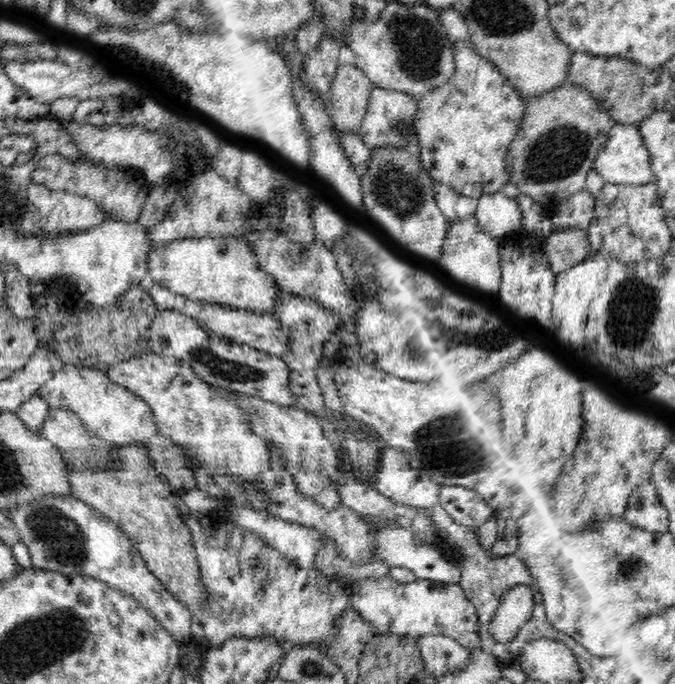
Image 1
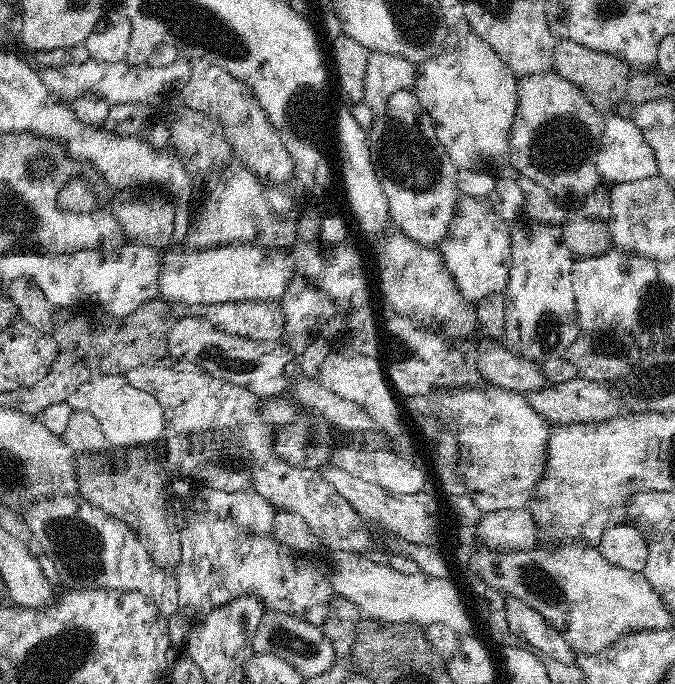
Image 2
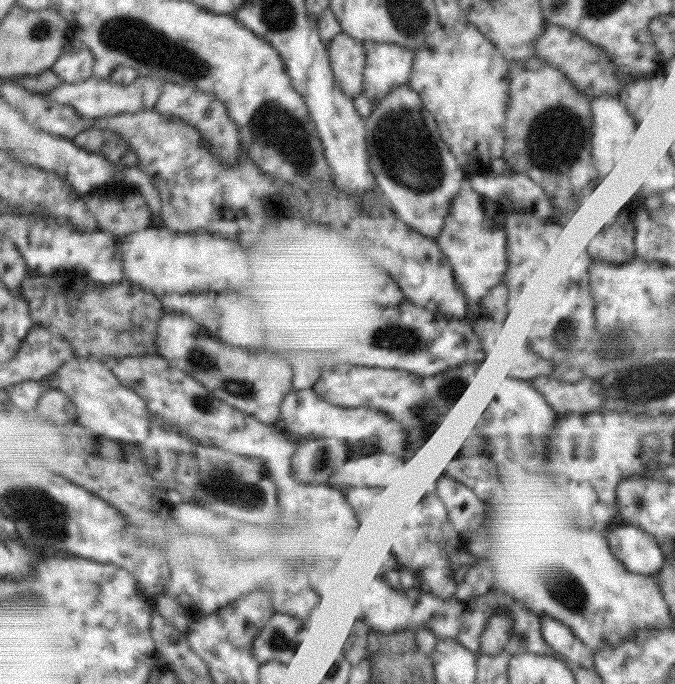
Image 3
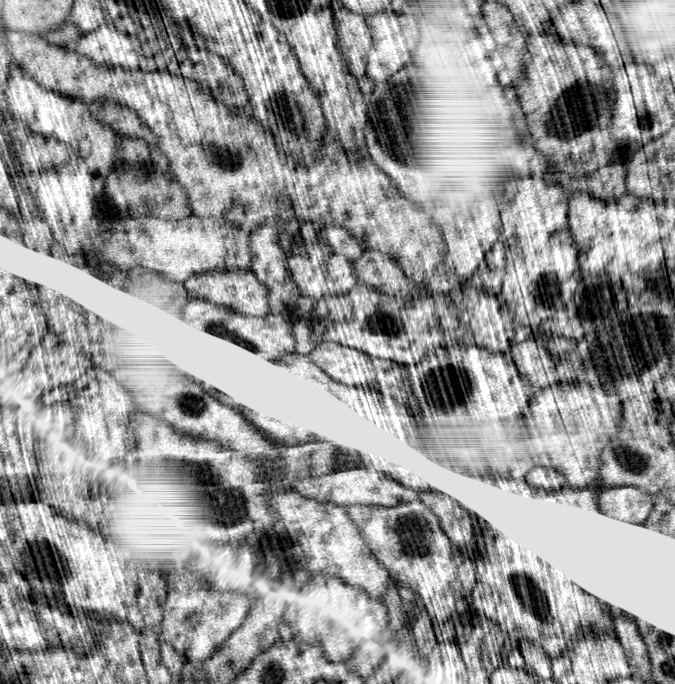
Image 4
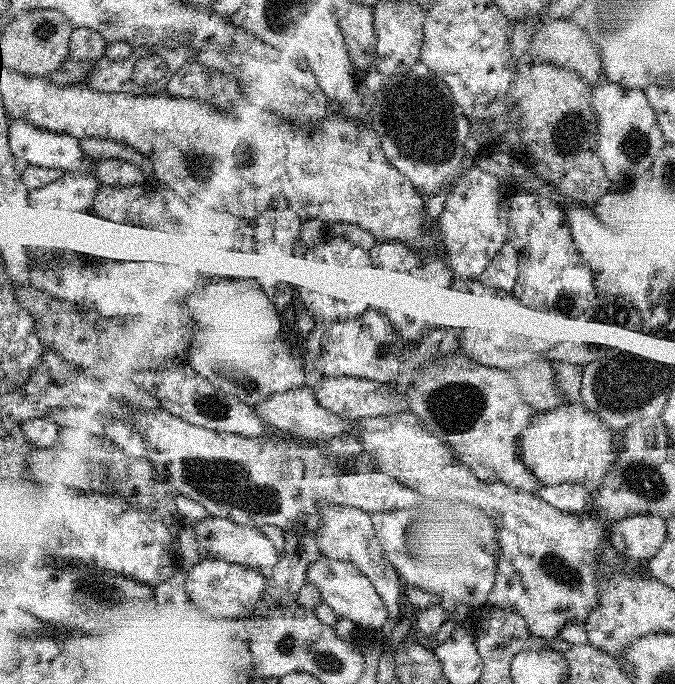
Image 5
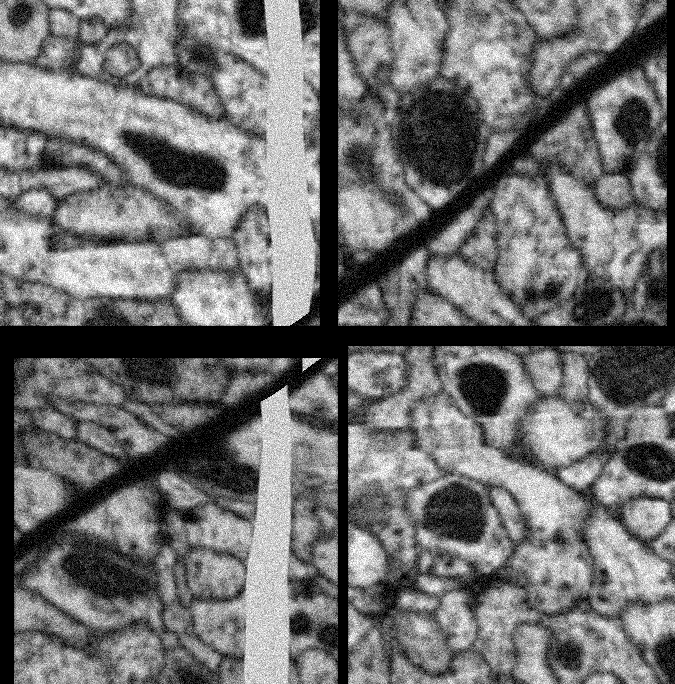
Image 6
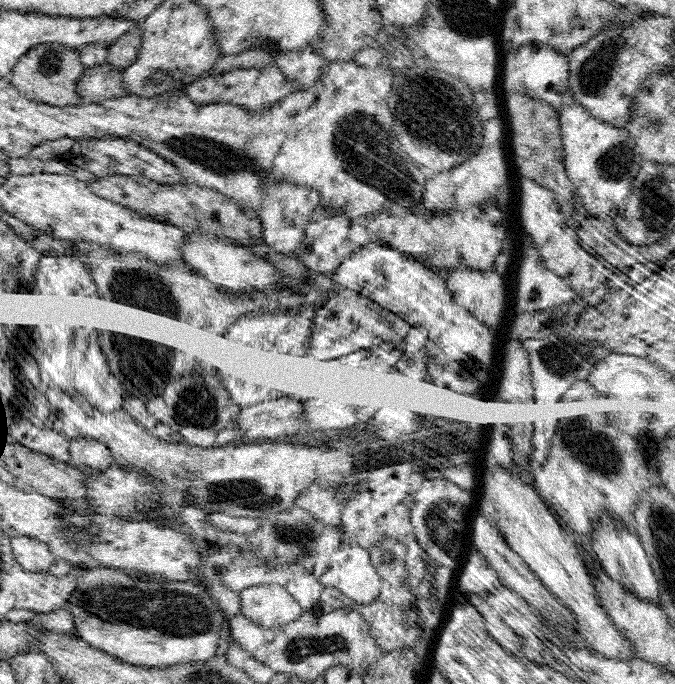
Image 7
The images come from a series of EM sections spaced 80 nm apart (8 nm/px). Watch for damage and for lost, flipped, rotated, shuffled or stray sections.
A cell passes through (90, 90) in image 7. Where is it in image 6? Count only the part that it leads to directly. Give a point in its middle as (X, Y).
(60, 53)

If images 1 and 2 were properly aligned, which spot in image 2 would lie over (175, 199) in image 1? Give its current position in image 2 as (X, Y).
(202, 214)

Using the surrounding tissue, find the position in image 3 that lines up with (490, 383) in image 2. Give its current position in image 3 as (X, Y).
(514, 378)

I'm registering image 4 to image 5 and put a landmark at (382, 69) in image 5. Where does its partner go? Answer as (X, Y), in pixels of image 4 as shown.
(371, 68)

